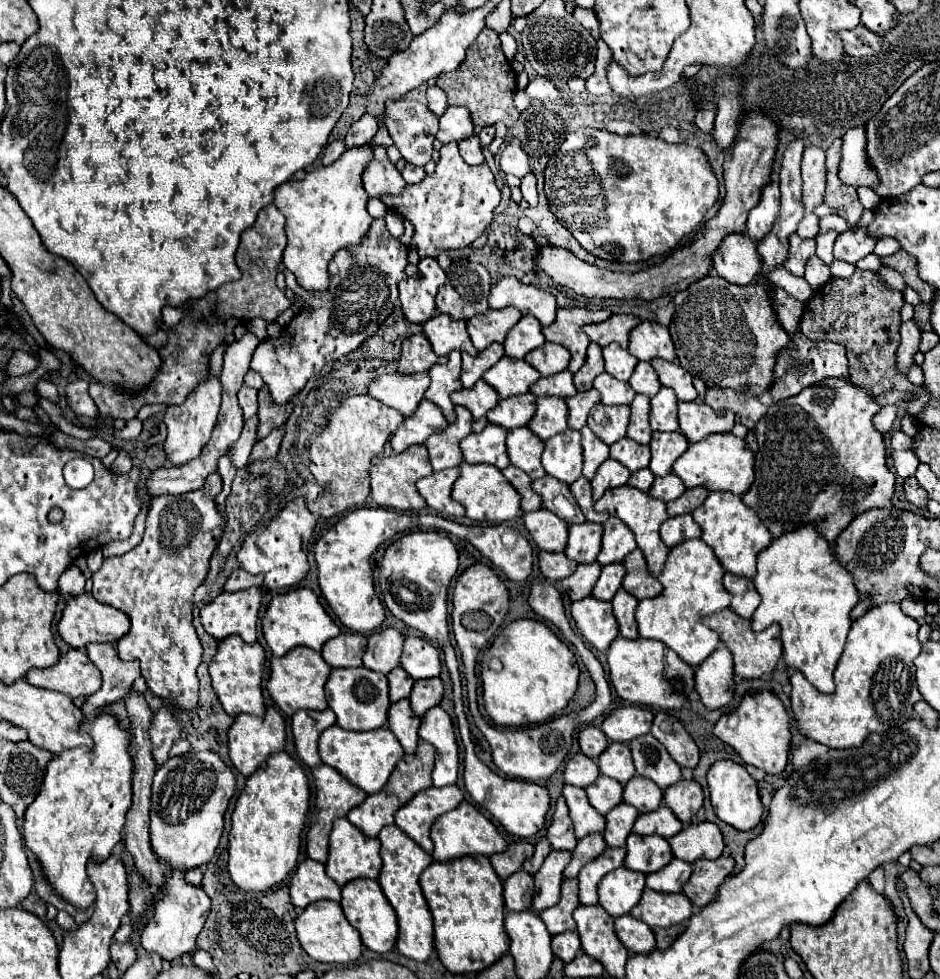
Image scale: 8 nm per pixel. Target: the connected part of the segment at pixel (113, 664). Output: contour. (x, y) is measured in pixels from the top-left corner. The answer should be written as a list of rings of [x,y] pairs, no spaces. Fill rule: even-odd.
[[[91,644],[87,646],[87,656],[103,674],[103,686],[86,698],[81,707],[84,718],[94,720],[107,704],[129,694],[139,676],[139,660],[121,660],[113,644]]]

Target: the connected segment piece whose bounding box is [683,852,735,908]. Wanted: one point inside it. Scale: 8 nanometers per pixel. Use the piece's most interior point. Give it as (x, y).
(708, 875)

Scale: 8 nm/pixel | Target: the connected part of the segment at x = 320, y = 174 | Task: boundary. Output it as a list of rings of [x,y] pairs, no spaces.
[[[365,144],[361,148],[345,150],[341,154],[341,158],[337,162],[333,162],[331,166],[319,166],[317,170],[309,172],[301,182],[289,180],[275,190],[275,206],[287,220],[287,240],[289,242],[283,252],[283,264],[289,272],[293,272],[297,276],[297,282],[305,290],[327,290],[327,286],[329,286],[327,266],[329,266],[333,254],[351,244],[361,244],[371,228],[373,218],[367,212],[369,196],[363,190],[361,176],[365,172],[365,166],[373,160],[373,150],[375,150],[375,144]]]

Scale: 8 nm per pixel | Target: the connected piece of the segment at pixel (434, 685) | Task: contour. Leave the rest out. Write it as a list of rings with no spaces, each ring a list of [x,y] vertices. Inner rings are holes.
[[[427,678],[427,680],[415,680],[411,690],[411,708],[417,716],[423,716],[429,708],[439,706],[443,698],[443,682],[441,678]]]

